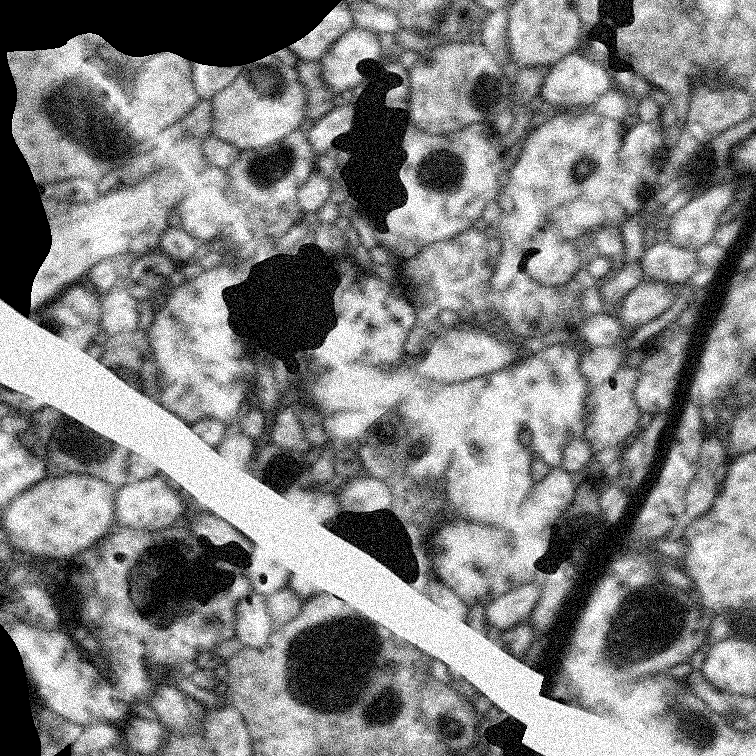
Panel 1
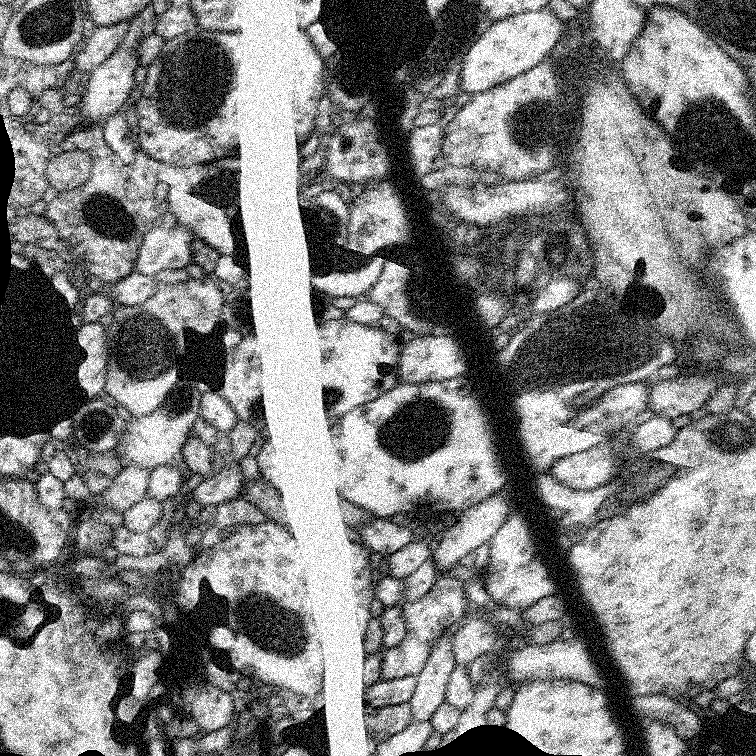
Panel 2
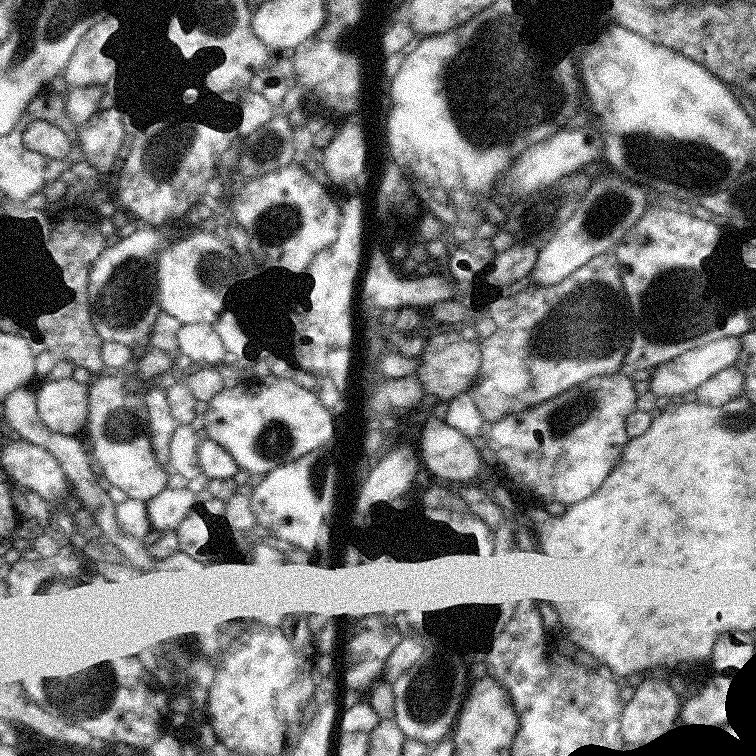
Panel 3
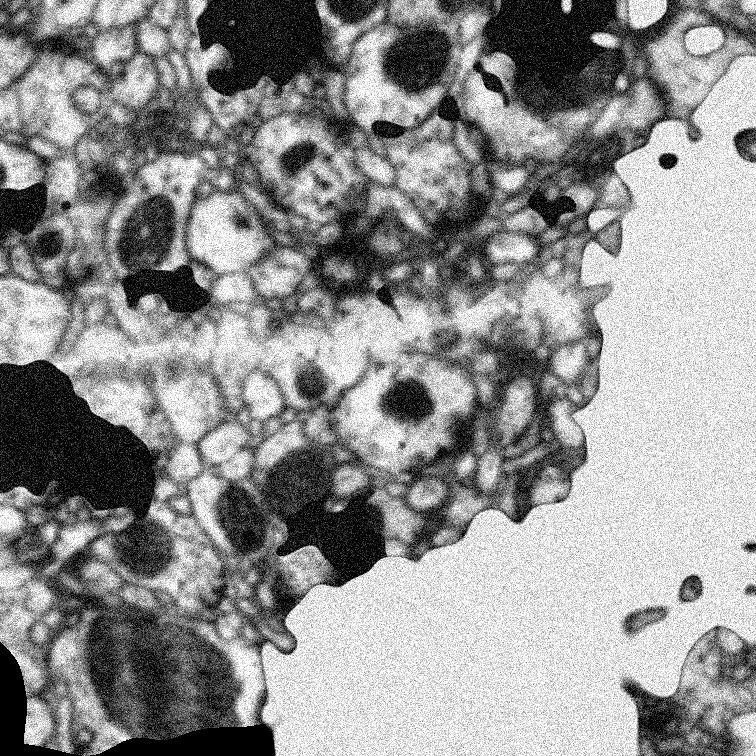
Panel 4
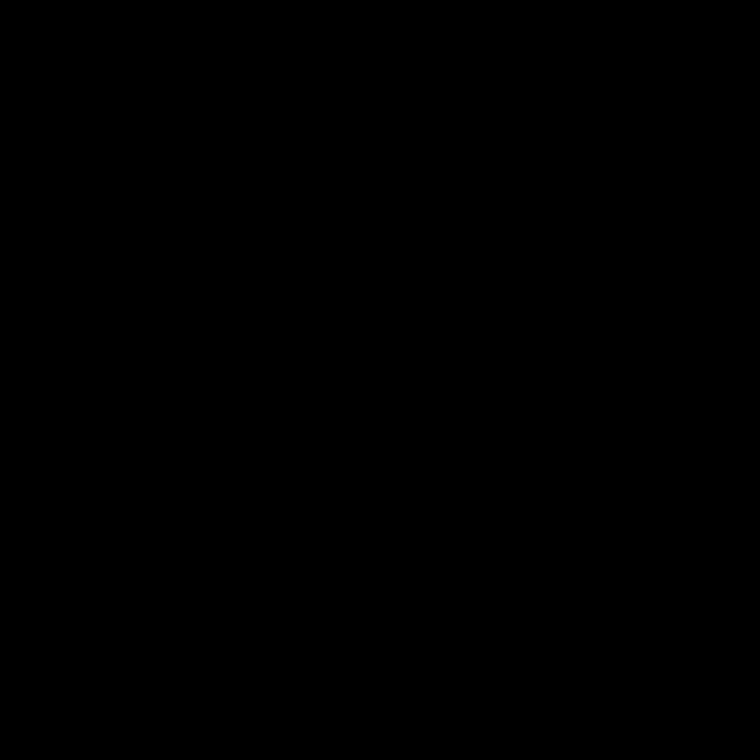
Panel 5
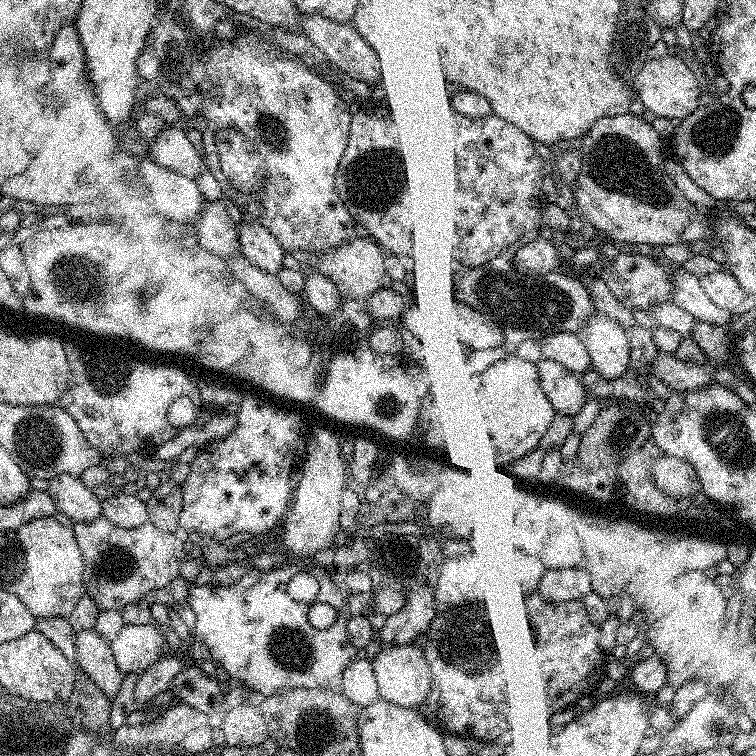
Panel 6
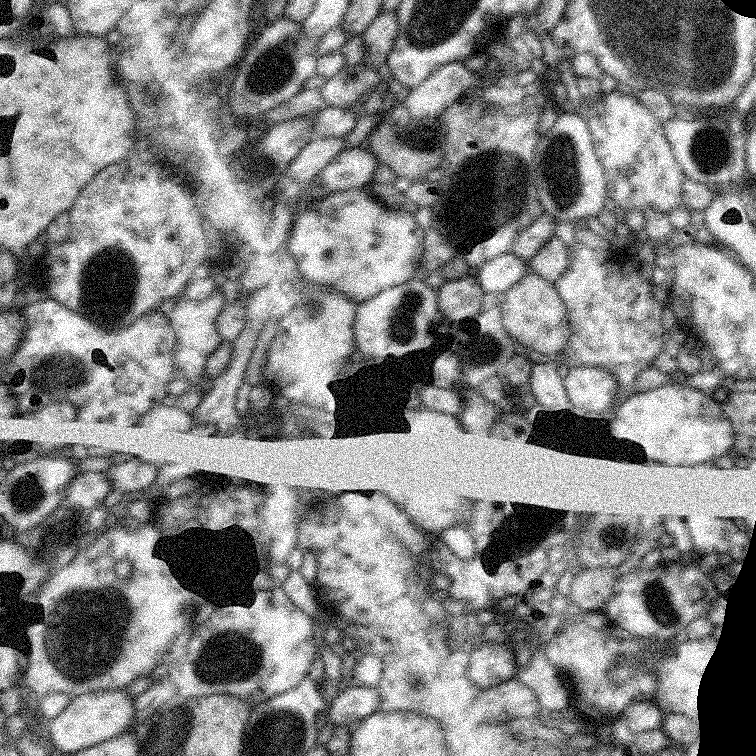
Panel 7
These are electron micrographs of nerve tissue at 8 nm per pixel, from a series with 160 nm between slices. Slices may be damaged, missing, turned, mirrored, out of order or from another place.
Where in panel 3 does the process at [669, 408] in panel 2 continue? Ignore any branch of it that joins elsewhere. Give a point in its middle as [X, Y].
[676, 378]

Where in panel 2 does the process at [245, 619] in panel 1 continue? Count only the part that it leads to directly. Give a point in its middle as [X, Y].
[130, 485]

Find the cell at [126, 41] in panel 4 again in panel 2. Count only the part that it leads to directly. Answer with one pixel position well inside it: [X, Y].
[105, 41]

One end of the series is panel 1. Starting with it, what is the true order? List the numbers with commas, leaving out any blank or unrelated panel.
1, 6, 7, 4, 3, 2

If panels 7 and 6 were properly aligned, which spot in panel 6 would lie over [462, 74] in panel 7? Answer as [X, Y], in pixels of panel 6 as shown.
[681, 490]

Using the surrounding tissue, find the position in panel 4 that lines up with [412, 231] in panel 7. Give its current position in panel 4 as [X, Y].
[366, 434]

